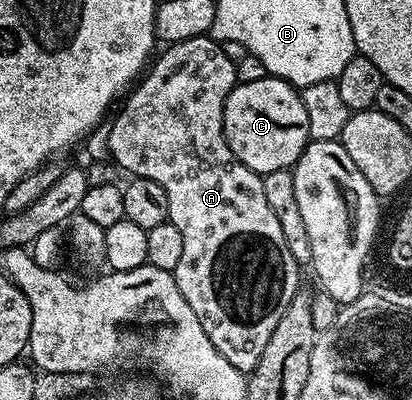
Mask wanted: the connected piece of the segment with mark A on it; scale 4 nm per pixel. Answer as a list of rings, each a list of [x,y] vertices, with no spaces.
[[[209,35],[176,42],[169,45],[165,51],[166,53],[159,60],[157,57],[149,65],[148,71],[141,77],[140,82],[133,85],[132,91],[125,97],[126,105],[122,109],[121,107],[117,109],[118,117],[115,118],[114,125],[109,125],[108,128],[110,158],[123,173],[130,172],[126,174],[131,177],[152,178],[152,182],[160,182],[160,186],[164,186],[164,194],[168,194],[168,214],[170,215],[168,223],[176,226],[176,230],[180,230],[180,234],[184,237],[184,251],[173,273],[176,286],[180,286],[180,294],[184,294],[184,302],[192,306],[192,314],[200,318],[200,326],[204,326],[204,334],[208,334],[212,346],[216,346],[216,350],[220,350],[220,354],[224,354],[224,358],[228,358],[228,362],[232,362],[236,370],[248,374],[256,366],[256,362],[260,362],[260,354],[264,354],[264,346],[268,346],[268,338],[272,338],[272,330],[276,330],[276,322],[284,318],[284,310],[288,310],[288,302],[292,302],[292,298],[300,290],[300,284],[298,284],[300,265],[296,262],[296,258],[292,258],[292,253],[284,243],[284,233],[280,231],[276,214],[272,214],[272,209],[268,206],[262,176],[253,172],[248,166],[244,166],[244,162],[240,162],[236,154],[232,154],[226,141],[224,102],[238,83],[236,65],[229,61],[227,54],[224,54],[221,43],[210,39]]]

